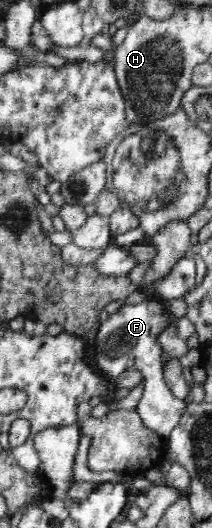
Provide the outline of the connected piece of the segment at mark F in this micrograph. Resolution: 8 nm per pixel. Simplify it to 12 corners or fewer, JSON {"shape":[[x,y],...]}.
{"shape":[[160,303],[124,305],[101,323],[96,363],[108,379],[144,376],[137,412],[165,439],[188,403],[175,397],[157,341]]}

